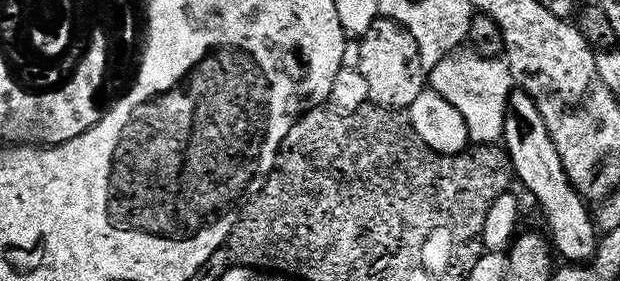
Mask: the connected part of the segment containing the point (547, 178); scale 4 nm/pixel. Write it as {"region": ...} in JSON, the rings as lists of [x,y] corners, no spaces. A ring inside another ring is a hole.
{"region":[[[513,90],[508,99],[508,112],[504,126],[503,146],[512,163],[512,170],[518,183],[521,183],[538,202],[544,203],[544,215],[548,218],[548,227],[556,234],[555,250],[569,264],[580,265],[591,260],[598,244],[598,232],[595,226],[584,227],[584,218],[589,218],[589,211],[584,209],[581,196],[574,193],[572,182],[568,180],[566,169],[562,165],[562,157],[558,157],[558,149],[550,137],[550,129],[546,129],[546,121],[542,113],[538,113],[538,105],[525,91]]]}

